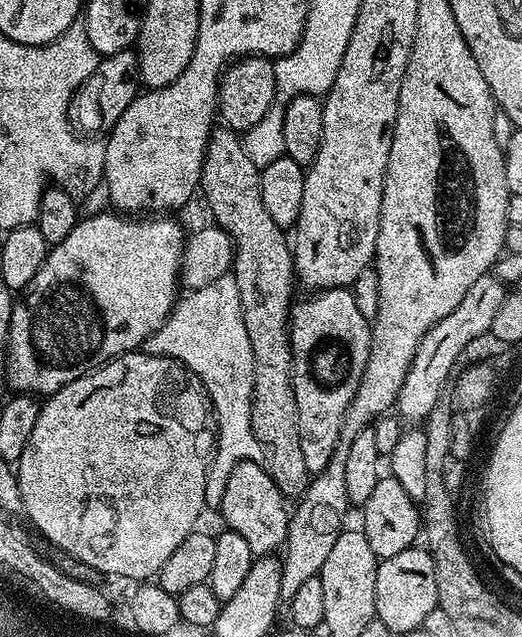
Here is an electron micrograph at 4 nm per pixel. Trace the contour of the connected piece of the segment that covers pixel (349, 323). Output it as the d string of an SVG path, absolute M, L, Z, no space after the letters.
M351 287L325 288L317 291L309 300L293 303L290 317L290 342L294 358L294 402L298 402L298 430L302 438L302 455L309 474L326 470L326 462L334 454L340 441L342 418L358 394L358 384L362 374L366 374L366 362L370 358L372 326L370 320L362 316L354 300Z

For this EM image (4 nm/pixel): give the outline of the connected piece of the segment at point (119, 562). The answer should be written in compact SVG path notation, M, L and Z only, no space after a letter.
M137 350L135 352L123 352L121 356L115 356L107 364L101 364L99 368L92 369L91 372L82 374L82 378L74 378L74 382L70 382L66 386L62 386L51 396L47 397L40 405L40 413L38 414L38 422L34 422L34 431L30 434L30 442L26 442L26 450L22 450L19 460L15 461L16 477L18 478L18 486L22 490L22 502L24 503L23 515L28 516L28 520L53 544L56 548L61 548L61 553L73 556L78 562L82 562L86 566L90 566L97 574L104 572L108 576L125 576L128 580L136 580L132 582L148 582L159 573L161 566L166 562L166 558L170 558L170 554L174 554L174 549L182 543L182 538L186 538L186 534L190 534L197 527L196 524L200 520L200 511L205 511L206 505L206 478L208 477L208 467L212 464L212 458L216 450L216 418L212 415L212 403L208 401L206 390L202 386L202 382L185 366L181 360L175 360L173 356L156 356L153 352Z

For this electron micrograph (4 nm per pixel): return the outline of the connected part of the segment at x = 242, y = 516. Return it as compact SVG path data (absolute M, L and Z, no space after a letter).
M243 460L234 466L234 470L230 470L230 478L226 478L226 490L222 492L218 515L228 523L225 525L231 531L246 538L253 557L259 558L271 556L284 547L290 515L289 505L284 504L287 504L286 498L278 490L274 478L270 478L268 469L252 460Z

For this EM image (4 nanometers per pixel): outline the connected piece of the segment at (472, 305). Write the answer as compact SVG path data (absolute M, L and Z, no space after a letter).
M495 274L478 278L478 282L466 290L462 302L458 302L458 306L454 306L454 310L450 310L450 314L446 314L446 318L442 318L442 322L435 324L422 338L394 405L395 411L405 421L427 421L430 410L434 410L434 406L445 395L457 371L458 354L462 354L470 338L478 338L478 334L492 331L494 314L498 314L498 306L502 306L505 295L506 285Z

